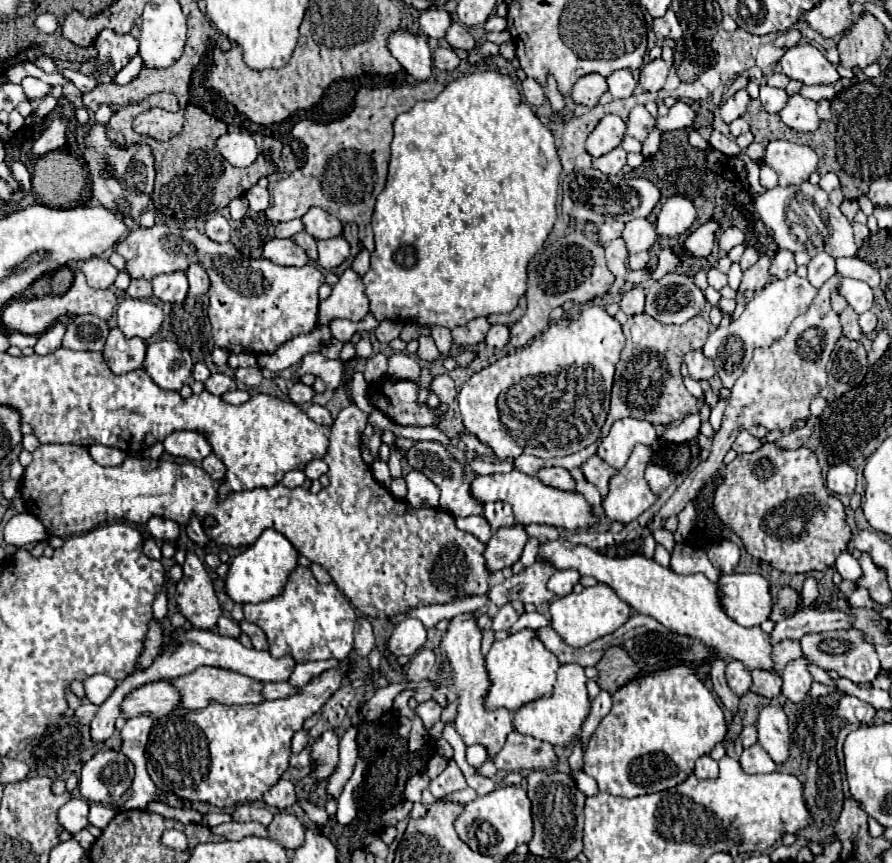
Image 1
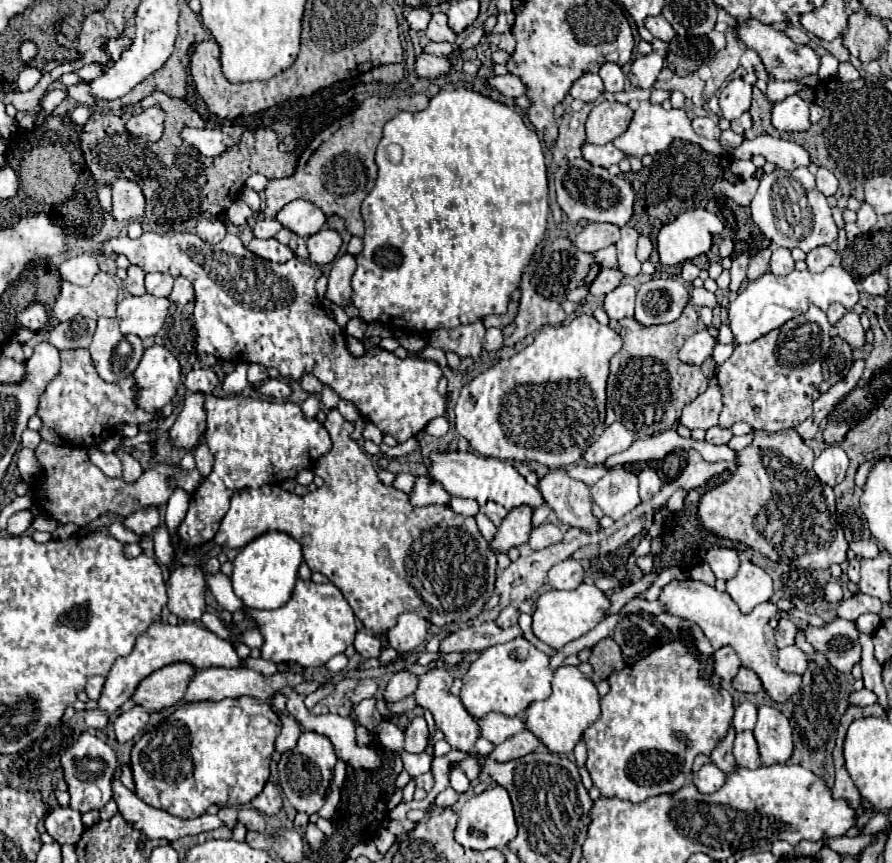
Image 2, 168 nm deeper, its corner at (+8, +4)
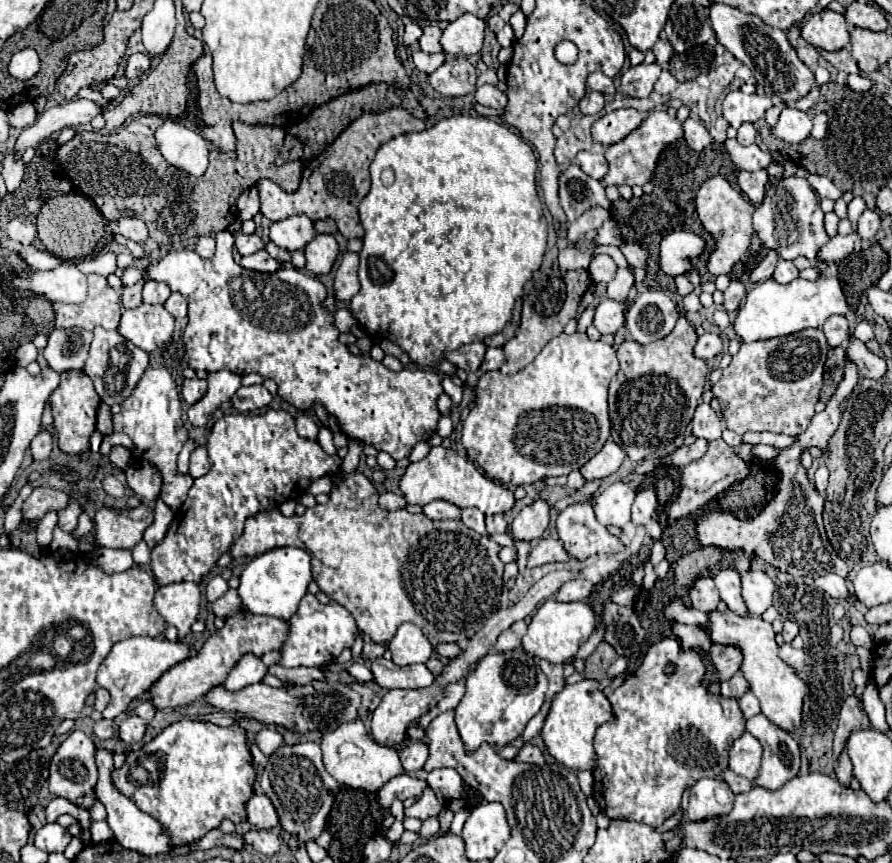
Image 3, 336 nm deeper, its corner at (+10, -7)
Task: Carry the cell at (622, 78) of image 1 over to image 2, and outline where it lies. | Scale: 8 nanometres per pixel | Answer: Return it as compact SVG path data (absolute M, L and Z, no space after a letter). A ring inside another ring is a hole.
M604 63L598 71L598 75L604 81L604 87L608 93L618 93L624 89L624 73L616 63Z

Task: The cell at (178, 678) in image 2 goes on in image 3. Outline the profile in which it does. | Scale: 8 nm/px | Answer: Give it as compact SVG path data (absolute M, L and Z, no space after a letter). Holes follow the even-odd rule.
M238 610L238 614L226 618L226 624L222 630L214 632L204 646L196 652L196 656L190 656L182 662L178 662L174 668L170 668L154 686L152 686L152 704L156 708L176 708L186 706L198 698L202 698L210 688L216 688L224 684L230 670L236 666L236 662L246 654L252 652L256 656L262 656L272 650L280 650L286 642L286 632L290 624L280 618L272 616L258 616L246 610Z

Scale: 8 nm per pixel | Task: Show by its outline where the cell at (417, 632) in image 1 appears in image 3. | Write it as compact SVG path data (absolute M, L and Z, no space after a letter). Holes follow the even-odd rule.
M404 622L400 624L396 636L390 640L388 650L392 652L394 664L408 666L408 664L424 664L434 648L418 626Z

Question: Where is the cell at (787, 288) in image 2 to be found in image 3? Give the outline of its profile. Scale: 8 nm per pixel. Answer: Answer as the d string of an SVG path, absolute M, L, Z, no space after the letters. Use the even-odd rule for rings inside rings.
M824 276L816 282L796 278L784 286L770 278L766 282L758 282L752 286L752 290L746 296L746 302L738 308L734 330L742 342L756 342L796 334L806 328L822 328L828 316L846 312L848 312L846 296L836 276Z

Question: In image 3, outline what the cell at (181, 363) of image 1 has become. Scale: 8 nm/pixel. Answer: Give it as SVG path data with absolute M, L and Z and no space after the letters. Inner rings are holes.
M148 368L144 376L140 378L138 386L134 388L132 396L128 396L122 404L120 414L112 416L112 424L116 432L124 432L130 436L130 452L134 460L142 458L150 462L158 472L162 474L162 492L160 498L166 506L178 510L182 502L186 500L186 494L194 482L190 474L178 474L176 460L178 452L182 450L184 442L188 440L188 430L184 428L182 422L182 406L180 406L180 396L176 390L176 384L166 368Z

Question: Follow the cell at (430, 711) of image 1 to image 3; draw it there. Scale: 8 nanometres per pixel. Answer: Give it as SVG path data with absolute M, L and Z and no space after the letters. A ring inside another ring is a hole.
M410 742L400 750L400 762L406 772L416 772L428 760L428 746L424 742Z

